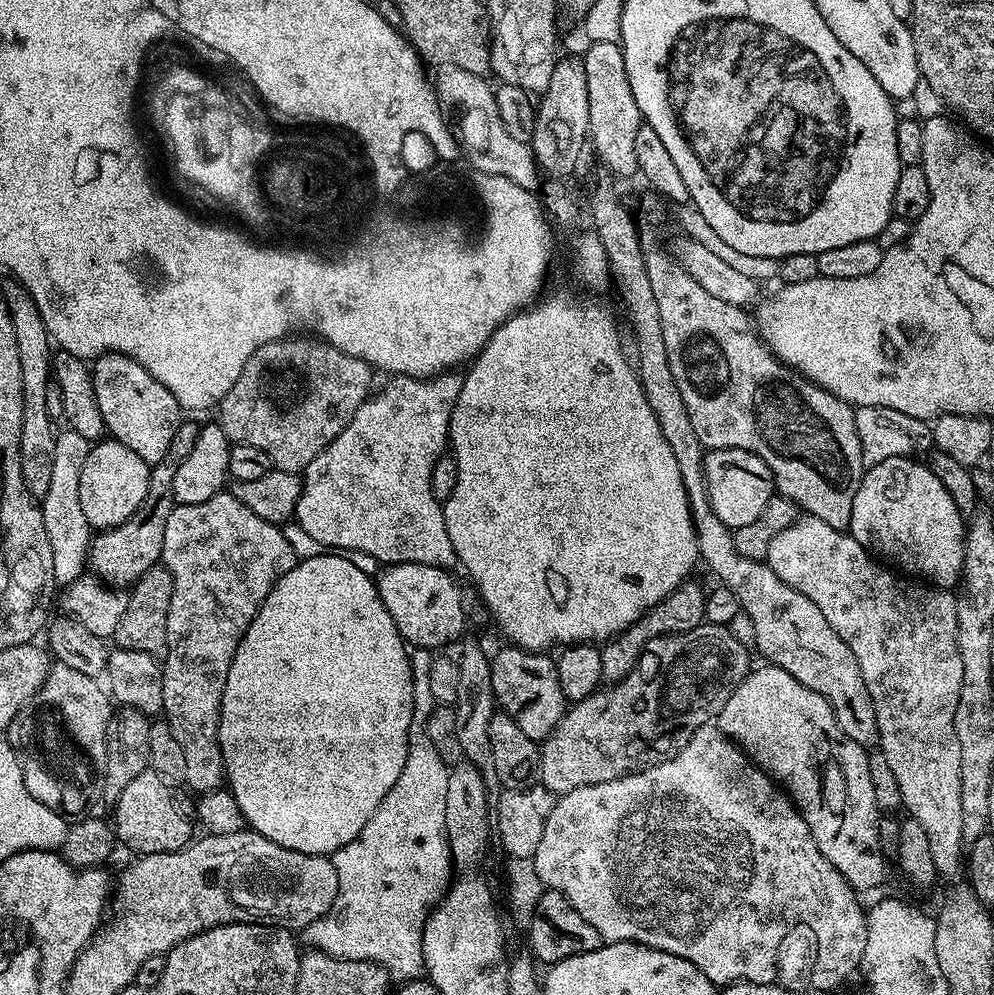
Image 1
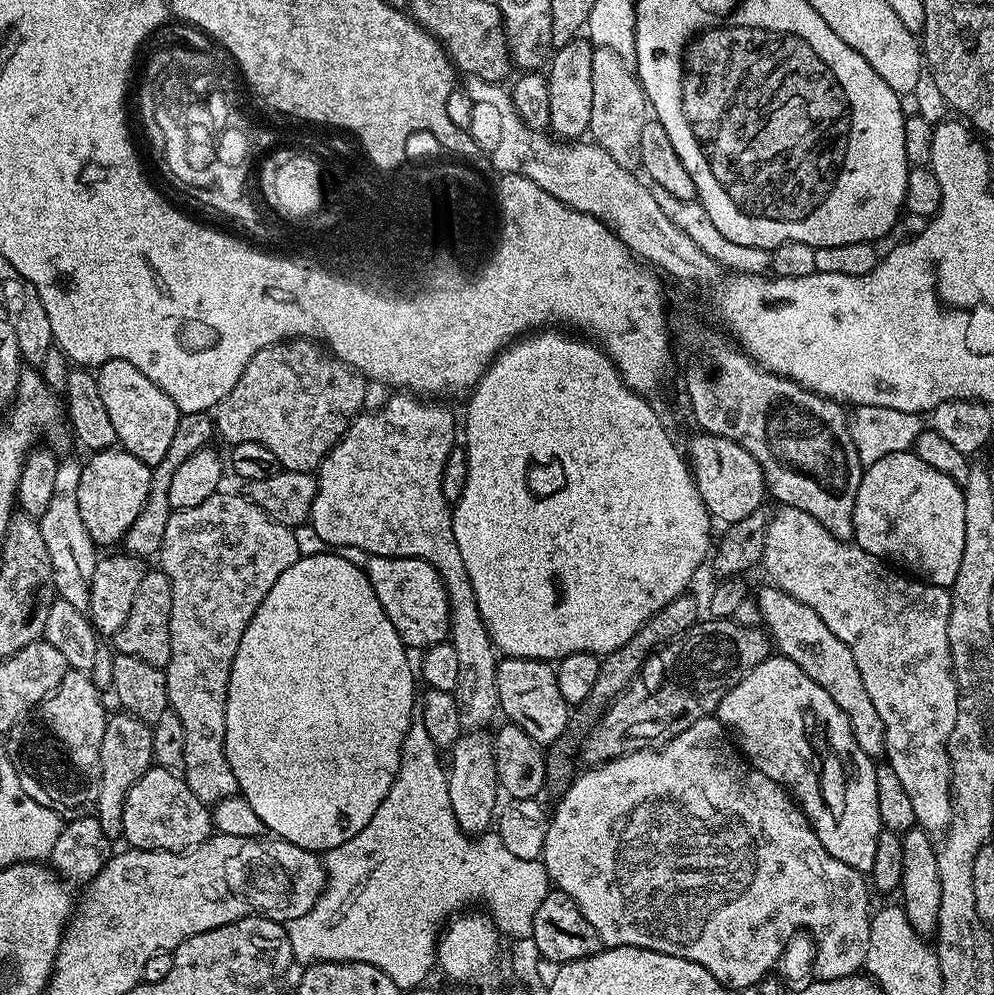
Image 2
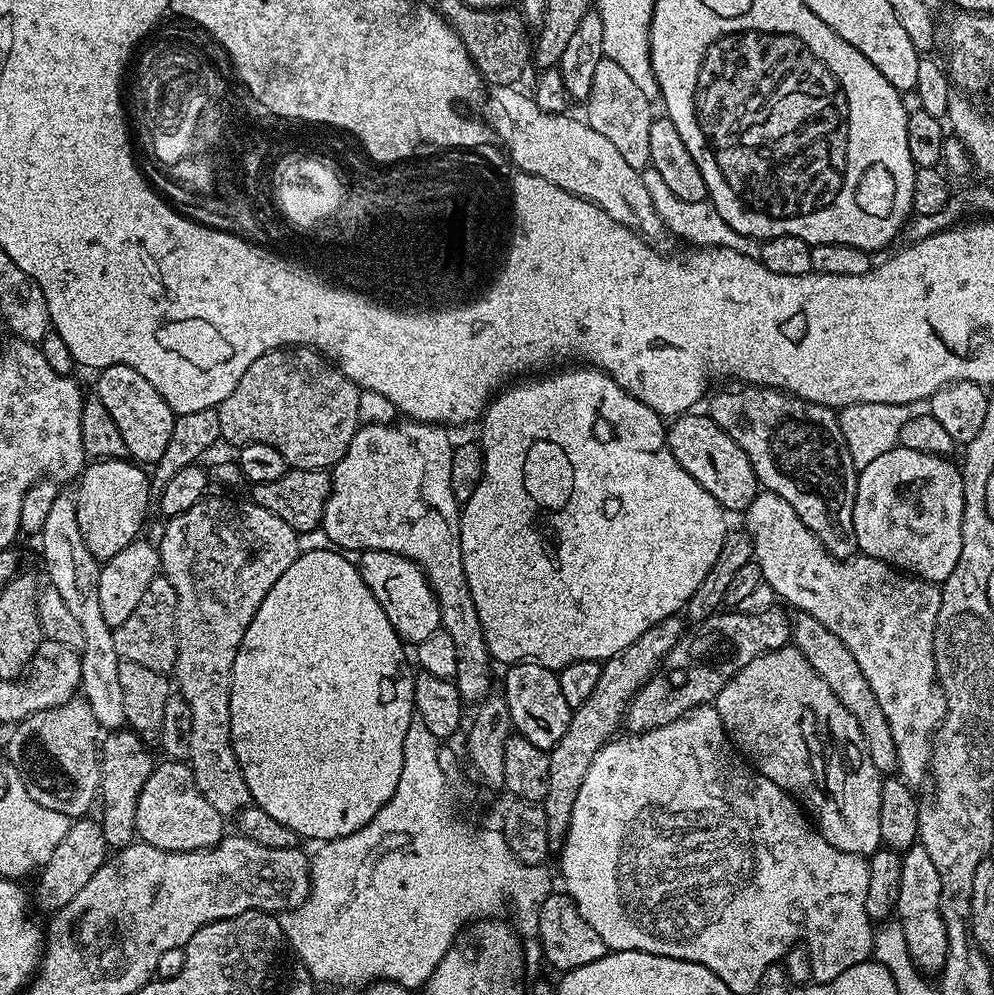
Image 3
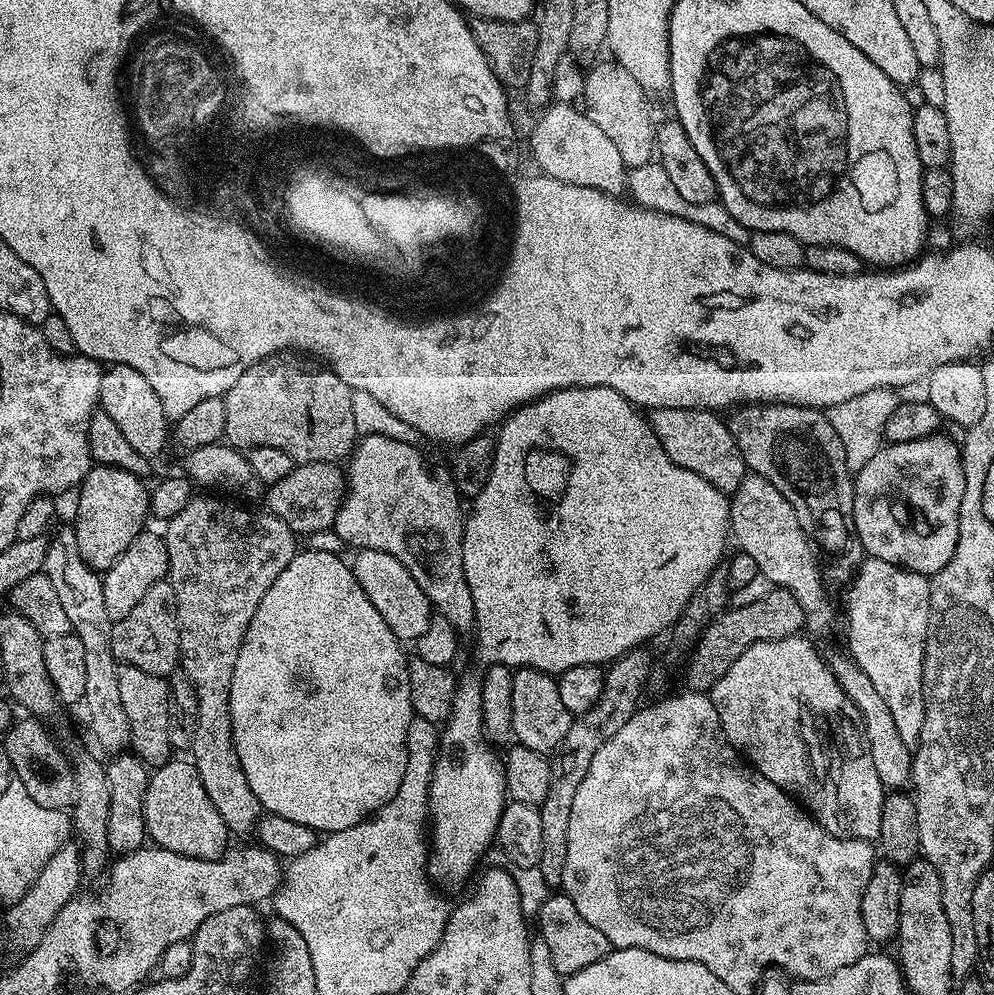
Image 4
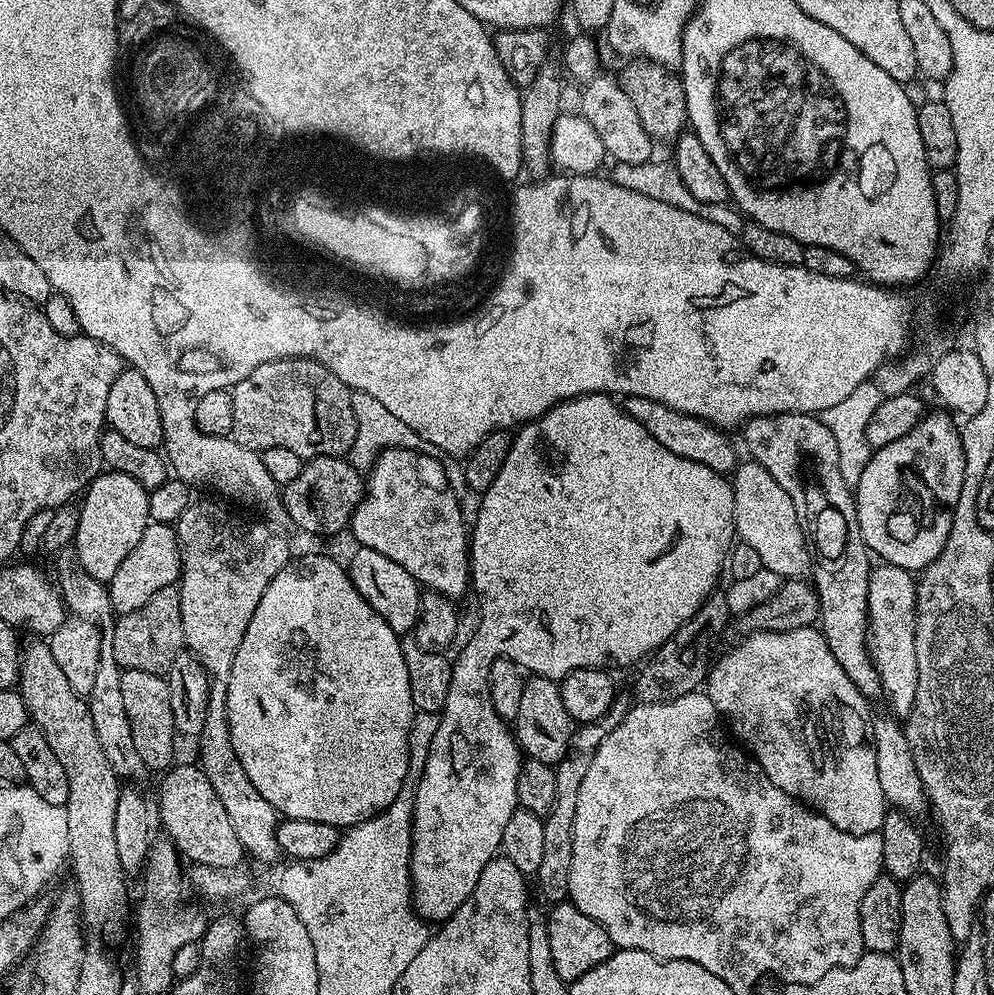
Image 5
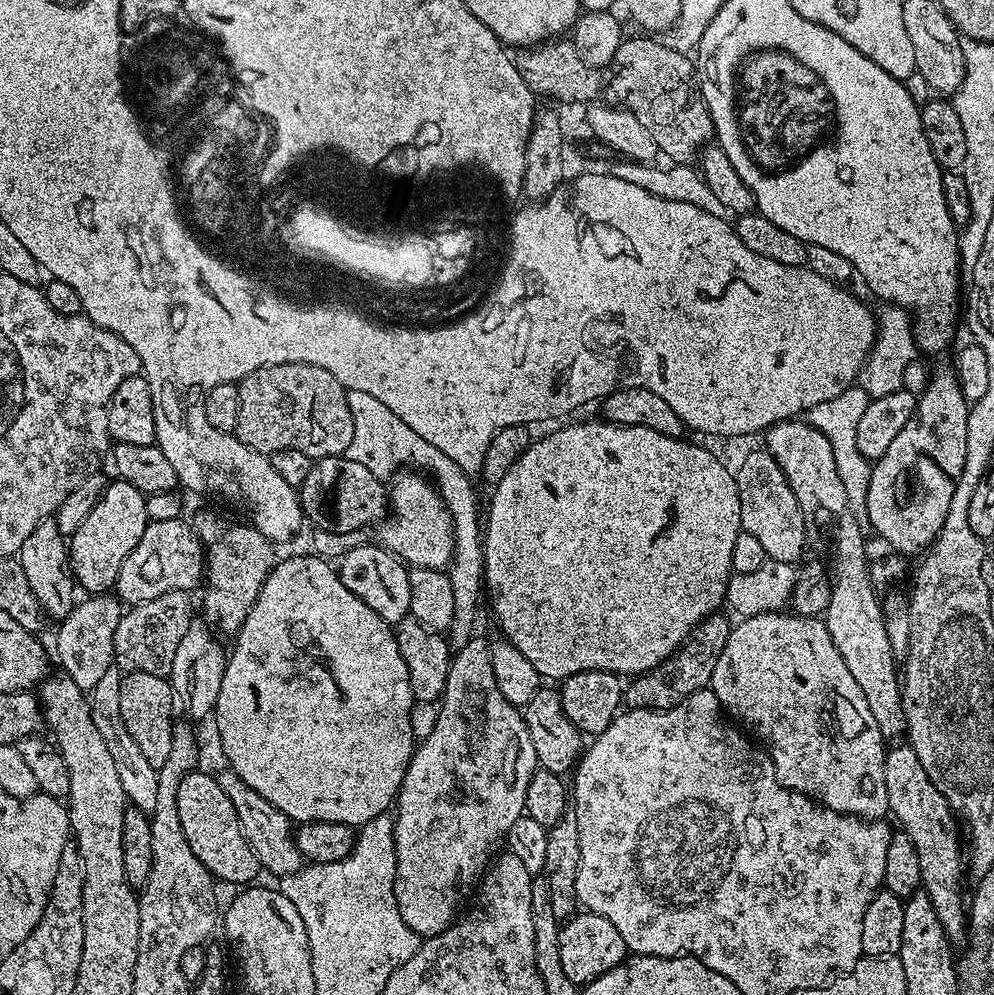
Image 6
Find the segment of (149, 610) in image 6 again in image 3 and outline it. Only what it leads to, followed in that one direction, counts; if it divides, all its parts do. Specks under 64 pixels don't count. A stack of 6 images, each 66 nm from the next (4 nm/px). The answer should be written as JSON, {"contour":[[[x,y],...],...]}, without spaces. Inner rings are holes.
{"contour":[[[155,576],[146,586],[146,594],[138,598],[138,606],[122,622],[112,629],[114,647],[121,660],[138,662],[155,672],[171,673],[176,666],[176,591],[167,576]]]}

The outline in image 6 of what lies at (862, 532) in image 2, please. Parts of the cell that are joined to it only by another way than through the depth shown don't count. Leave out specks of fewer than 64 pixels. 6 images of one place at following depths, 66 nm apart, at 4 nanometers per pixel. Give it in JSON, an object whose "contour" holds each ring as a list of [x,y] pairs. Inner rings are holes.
{"contour":[[[955,371],[940,372],[928,384],[928,389],[924,393],[919,393],[916,412],[910,418],[910,422],[906,422],[906,426],[902,430],[902,434],[898,434],[898,438],[894,438],[894,442],[890,442],[890,447],[886,449],[886,454],[882,454],[882,458],[878,458],[872,464],[872,473],[870,474],[870,486],[866,490],[866,510],[868,511],[867,523],[872,523],[872,528],[893,548],[892,552],[902,554],[900,552],[917,552],[923,553],[925,549],[936,543],[936,536],[942,530],[942,522],[946,522],[946,510],[950,510],[950,498],[954,498],[954,490],[956,483],[960,480],[962,474],[962,466],[966,462],[966,418],[968,417],[968,409],[970,401],[964,397],[960,384],[956,380]]]}

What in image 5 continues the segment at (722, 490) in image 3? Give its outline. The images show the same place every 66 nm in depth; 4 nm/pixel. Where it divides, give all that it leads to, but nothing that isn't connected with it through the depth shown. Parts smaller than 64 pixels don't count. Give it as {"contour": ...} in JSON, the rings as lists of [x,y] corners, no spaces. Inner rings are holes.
{"contour":[[[629,396],[623,401],[622,407],[634,422],[646,426],[666,450],[678,454],[682,458],[690,458],[694,462],[702,462],[702,466],[710,466],[710,470],[721,474],[735,473],[738,467],[736,448],[728,441],[729,433],[721,430],[714,424],[707,424],[702,418],[682,414],[682,410],[674,410],[662,402],[654,402],[654,398],[638,398]]]}

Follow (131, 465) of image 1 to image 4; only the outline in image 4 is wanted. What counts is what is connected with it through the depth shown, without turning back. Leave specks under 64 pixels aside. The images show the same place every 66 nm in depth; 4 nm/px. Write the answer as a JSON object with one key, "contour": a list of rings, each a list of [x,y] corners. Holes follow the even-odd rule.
{"contour":[[[105,464],[93,466],[86,478],[78,486],[80,497],[76,500],[76,531],[78,548],[82,558],[96,573],[107,572],[114,562],[134,542],[139,532],[145,531],[144,519],[149,519],[149,489],[144,489],[145,481],[126,470],[111,468]]]}

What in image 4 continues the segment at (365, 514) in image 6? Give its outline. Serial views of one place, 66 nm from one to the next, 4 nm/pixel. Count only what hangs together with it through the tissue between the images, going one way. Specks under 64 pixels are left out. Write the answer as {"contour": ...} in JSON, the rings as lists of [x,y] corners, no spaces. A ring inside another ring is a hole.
{"contour":[[[310,462],[309,464],[297,463],[290,470],[290,474],[286,474],[286,478],[282,478],[279,482],[267,485],[266,496],[268,492],[267,511],[273,516],[278,517],[282,522],[286,522],[286,526],[290,526],[290,530],[297,534],[303,532],[324,532],[333,527],[336,523],[336,515],[340,509],[340,504],[344,500],[346,491],[346,476],[343,471],[340,472],[335,463],[327,464],[326,462]]]}

